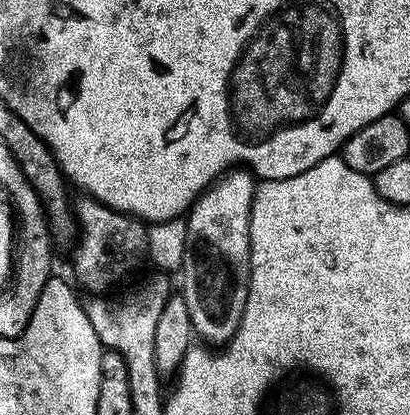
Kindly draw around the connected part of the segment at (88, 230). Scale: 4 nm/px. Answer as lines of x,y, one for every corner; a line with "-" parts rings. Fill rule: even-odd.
83,194
82,199
74,199
72,210
76,220
76,244
78,248
74,251
74,275
78,278
77,286
79,288
87,287
90,293
106,293
109,287
114,287
121,281
125,275
130,275
142,263
142,258
147,258
146,250
146,228
147,224
135,215
126,215
123,211
109,207
108,205
94,199
93,196

